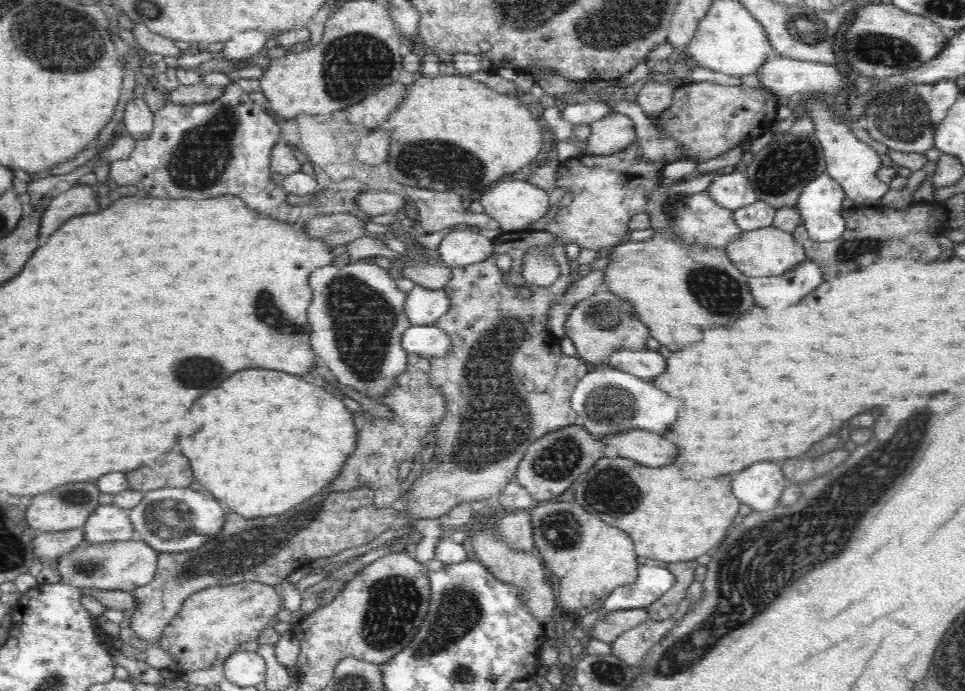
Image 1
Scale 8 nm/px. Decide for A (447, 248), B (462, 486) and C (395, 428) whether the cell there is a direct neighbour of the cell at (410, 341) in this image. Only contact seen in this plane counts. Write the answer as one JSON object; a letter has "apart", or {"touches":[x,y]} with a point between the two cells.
{"A":"apart","B":{"touches":[449,342]},"C":{"touches":[418,354]}}

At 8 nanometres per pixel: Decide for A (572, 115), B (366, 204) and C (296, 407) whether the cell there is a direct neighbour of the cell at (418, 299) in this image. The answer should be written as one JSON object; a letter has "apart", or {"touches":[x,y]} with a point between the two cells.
{"A":"apart","B":"apart","C":"apart"}

